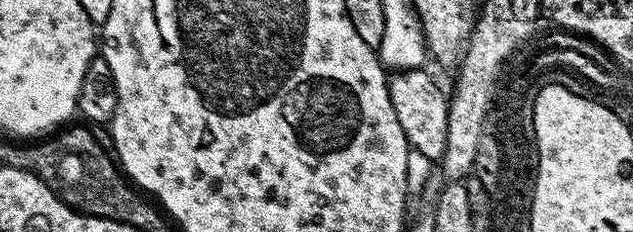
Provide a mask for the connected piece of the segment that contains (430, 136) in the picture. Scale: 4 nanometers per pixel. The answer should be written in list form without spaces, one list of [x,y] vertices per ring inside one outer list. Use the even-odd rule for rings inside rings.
[[[426,68],[397,71],[388,78],[388,85],[390,102],[401,129],[405,131],[408,146],[425,155],[431,162],[437,163],[442,160],[445,143],[448,142],[449,99],[427,72]]]

